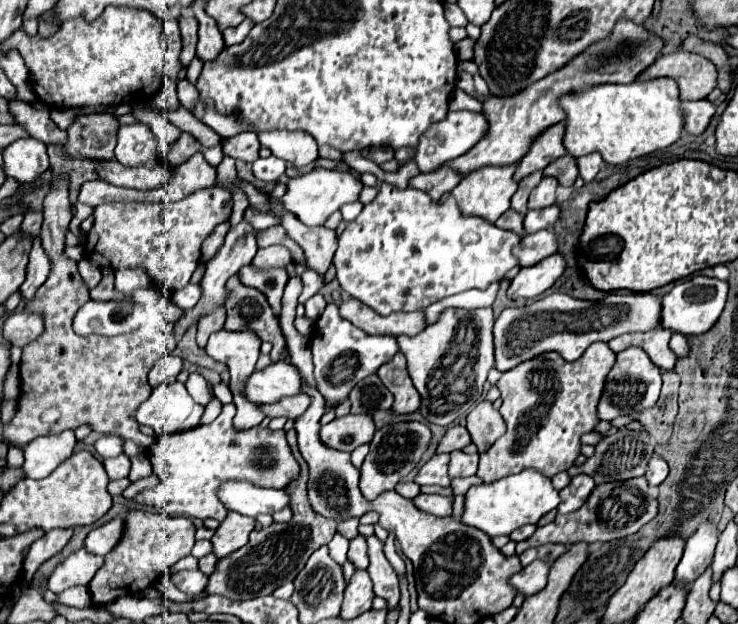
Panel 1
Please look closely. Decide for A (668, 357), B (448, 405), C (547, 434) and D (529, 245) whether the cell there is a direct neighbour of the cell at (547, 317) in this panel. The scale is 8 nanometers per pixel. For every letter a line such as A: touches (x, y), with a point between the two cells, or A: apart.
A: touches (632, 332)
B: touches (493, 345)
C: touches (558, 354)
D: apart

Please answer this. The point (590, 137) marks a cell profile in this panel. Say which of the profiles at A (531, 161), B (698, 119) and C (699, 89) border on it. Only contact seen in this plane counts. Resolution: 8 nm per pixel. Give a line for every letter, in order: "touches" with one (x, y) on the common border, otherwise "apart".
A: touches (563, 137)
B: touches (684, 116)
C: touches (666, 76)

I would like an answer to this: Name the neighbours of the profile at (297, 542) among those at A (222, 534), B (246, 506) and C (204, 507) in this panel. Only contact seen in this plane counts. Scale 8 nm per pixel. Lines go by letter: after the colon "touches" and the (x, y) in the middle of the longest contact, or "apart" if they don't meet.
A: touches (239, 548)
B: touches (287, 497)
C: touches (294, 459)

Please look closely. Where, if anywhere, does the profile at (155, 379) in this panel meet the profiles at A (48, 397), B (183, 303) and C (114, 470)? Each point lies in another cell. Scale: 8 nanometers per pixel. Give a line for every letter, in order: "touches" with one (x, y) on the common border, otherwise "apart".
A: touches (152, 367)
B: apart
C: apart

